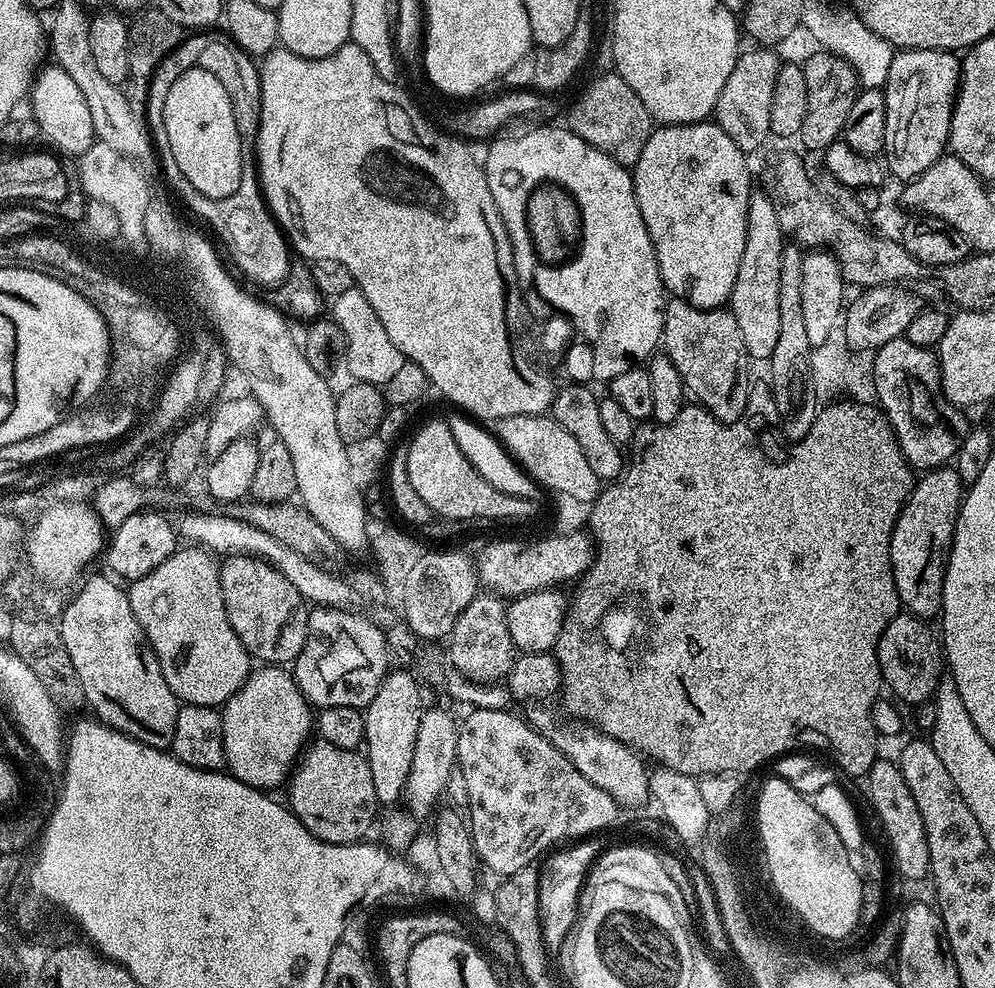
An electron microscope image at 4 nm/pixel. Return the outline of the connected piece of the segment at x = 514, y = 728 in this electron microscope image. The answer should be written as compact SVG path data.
M478 708L469 711L467 714L469 716L465 718L464 724L462 720L458 728L456 738L456 764L458 765L459 775L460 772L464 775L464 788L468 791L468 808L472 811L472 820L470 816L472 841L476 847L479 863L483 865L483 867L485 864L490 871L497 872L497 877L503 878L509 876L510 874L514 874L514 870L522 870L522 866L539 861L553 846L559 845L561 842L571 841L573 838L591 837L593 834L596 834L592 832L598 831L599 828L608 828L615 822L616 811L618 811L616 801L610 798L604 790L598 786L594 786L594 782L592 782L590 778L586 778L577 771L575 766L571 764L545 736L538 735L536 729L528 723L523 715L515 716L512 710L505 710L503 708L499 708L498 710L482 710Z

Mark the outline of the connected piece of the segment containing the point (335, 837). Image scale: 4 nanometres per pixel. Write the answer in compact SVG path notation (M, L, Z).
M313 739L303 749L287 781L287 788L287 807L300 819L302 826L310 830L310 834L327 844L363 841L376 820L378 801L374 778L370 778L370 766L359 751L338 750L338 746L330 746L330 742Z

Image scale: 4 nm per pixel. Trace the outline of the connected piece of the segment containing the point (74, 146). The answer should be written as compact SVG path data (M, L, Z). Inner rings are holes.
M55 66L41 67L37 71L30 89L31 100L31 119L35 120L42 136L53 144L53 146L51 145L53 149L61 148L62 151L69 152L72 158L76 158L94 142L90 109L86 106L86 98L82 98L82 90L78 90L78 86L74 86L74 78L70 78L70 74L66 74L66 70Z

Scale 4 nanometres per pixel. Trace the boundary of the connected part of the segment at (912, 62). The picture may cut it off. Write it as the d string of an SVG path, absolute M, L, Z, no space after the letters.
M906 48L897 51L890 62L888 77L882 89L886 98L886 138L883 159L888 159L887 171L892 171L907 182L922 175L934 161L945 155L952 135L952 106L956 93L960 91L961 61L957 53L943 48Z

